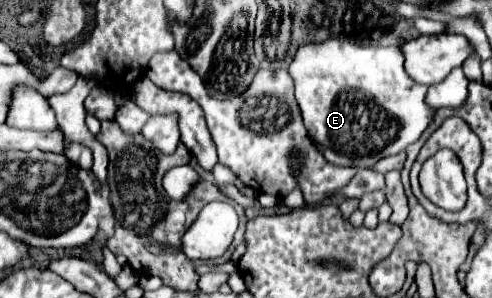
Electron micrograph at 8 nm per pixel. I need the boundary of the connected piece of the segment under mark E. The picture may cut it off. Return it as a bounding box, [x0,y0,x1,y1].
[289,39,435,169]

